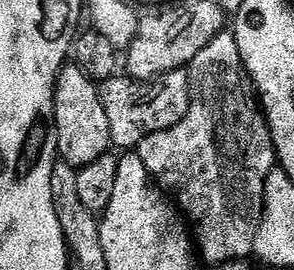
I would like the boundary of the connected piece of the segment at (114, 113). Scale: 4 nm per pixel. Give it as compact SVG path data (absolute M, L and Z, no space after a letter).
M186 68L174 69L172 73L164 73L150 81L116 75L102 82L101 96L109 119L112 146L119 151L131 151L149 135L165 131L185 119L191 102L191 75Z

